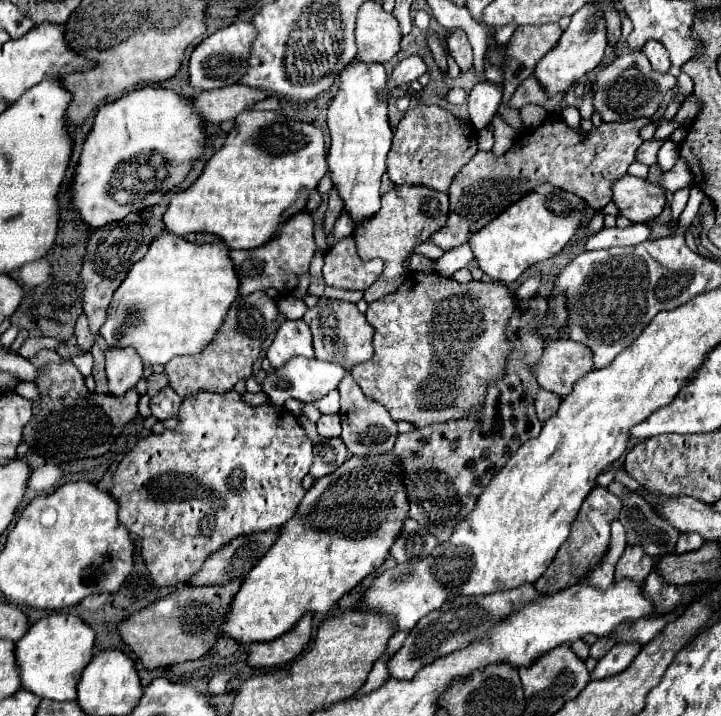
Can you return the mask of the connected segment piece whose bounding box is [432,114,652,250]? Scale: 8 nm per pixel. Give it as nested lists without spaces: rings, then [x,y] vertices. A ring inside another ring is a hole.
[[[550,114],[544,124],[526,130],[516,144],[502,156],[478,150],[472,160],[454,176],[450,186],[450,216],[448,226],[432,236],[432,242],[444,250],[458,248],[468,242],[472,232],[482,230],[494,216],[504,212],[518,198],[532,192],[536,186],[550,182],[556,188],[578,194],[590,208],[602,210],[610,202],[614,180],[620,180],[628,166],[636,160],[636,150],[644,142],[640,130],[650,124],[650,118],[630,122],[602,122],[590,132],[568,128],[560,116]],[[554,118],[554,120],[552,120]]]

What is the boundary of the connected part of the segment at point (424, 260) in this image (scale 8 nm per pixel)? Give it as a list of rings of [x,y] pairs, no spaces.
[[[412,254],[408,268],[412,272],[418,272],[418,270],[420,272],[436,272],[436,260],[432,260],[432,258],[424,256],[424,254]]]

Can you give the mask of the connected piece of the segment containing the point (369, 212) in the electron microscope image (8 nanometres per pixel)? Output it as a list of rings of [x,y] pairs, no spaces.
[[[354,60],[342,72],[340,90],[328,108],[328,128],[332,144],[328,150],[328,170],[344,202],[354,228],[372,218],[380,208],[380,178],[386,172],[386,154],[392,144],[392,130],[388,124],[388,104],[378,100],[378,90],[386,82],[382,64],[364,64]]]

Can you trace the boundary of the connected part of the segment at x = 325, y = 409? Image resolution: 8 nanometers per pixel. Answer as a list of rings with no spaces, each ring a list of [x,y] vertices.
[[[334,390],[334,392],[326,394],[322,400],[316,402],[316,406],[320,408],[322,414],[338,414],[338,410],[340,410],[340,398],[338,398],[338,392]]]

